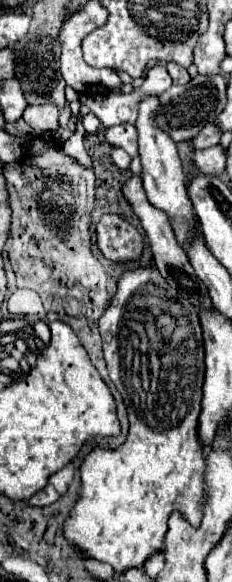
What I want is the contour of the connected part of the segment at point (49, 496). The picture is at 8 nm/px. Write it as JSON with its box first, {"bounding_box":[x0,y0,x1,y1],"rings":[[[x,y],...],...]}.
{"bounding_box":[30,483,60,507],"rings":[[[48,483],[48,487],[44,487],[42,491],[38,491],[38,495],[32,495],[30,497],[30,505],[34,507],[46,507],[46,505],[52,505],[54,501],[60,499],[60,493]]]}

